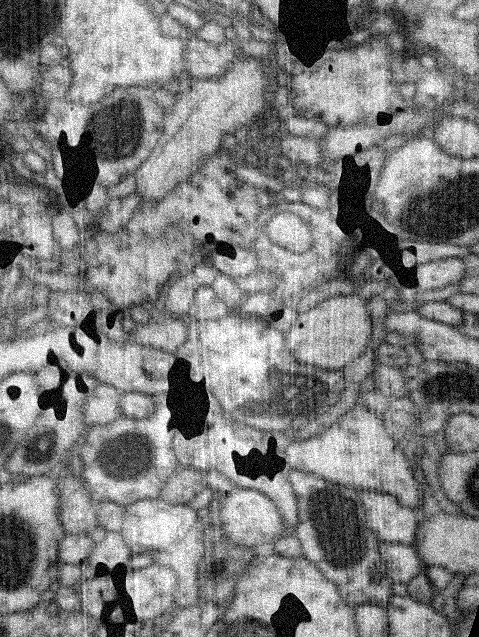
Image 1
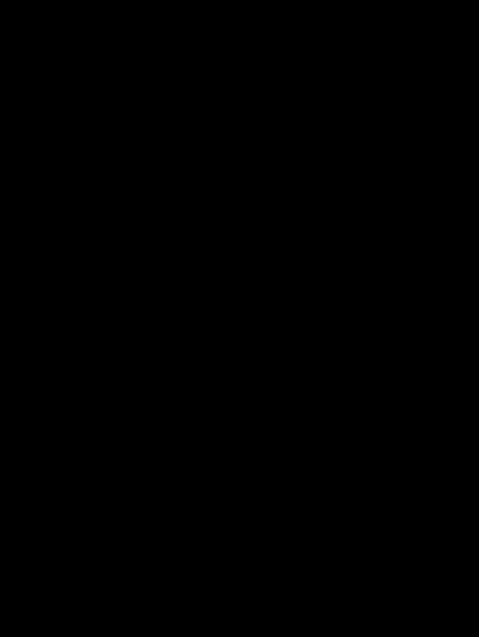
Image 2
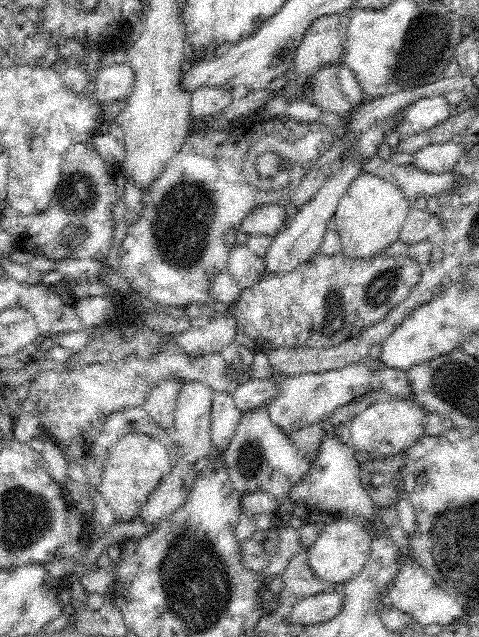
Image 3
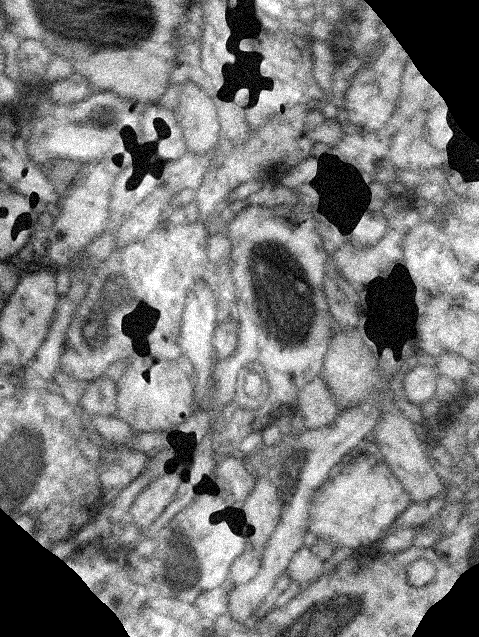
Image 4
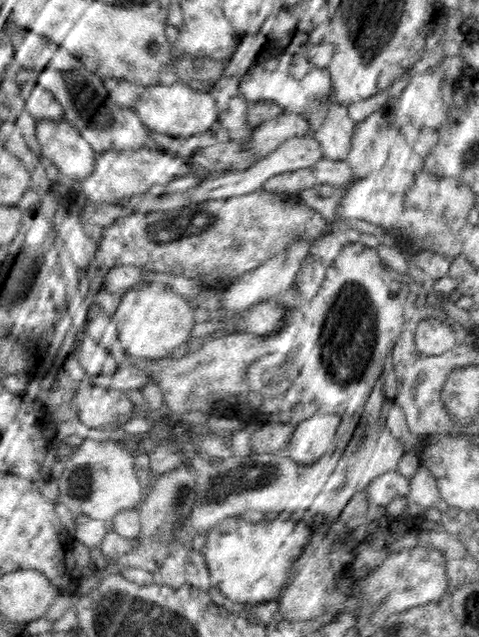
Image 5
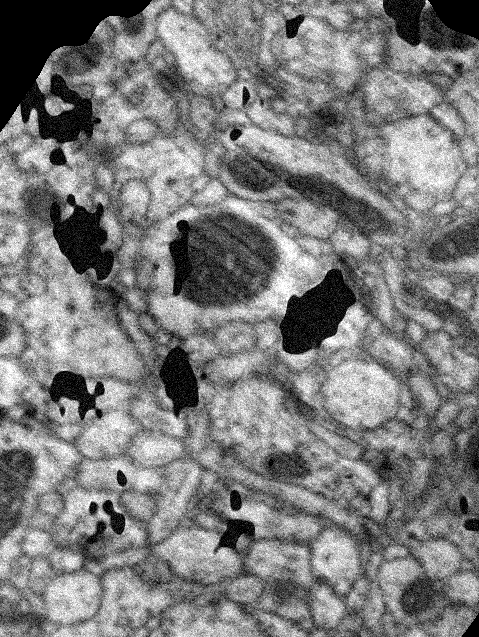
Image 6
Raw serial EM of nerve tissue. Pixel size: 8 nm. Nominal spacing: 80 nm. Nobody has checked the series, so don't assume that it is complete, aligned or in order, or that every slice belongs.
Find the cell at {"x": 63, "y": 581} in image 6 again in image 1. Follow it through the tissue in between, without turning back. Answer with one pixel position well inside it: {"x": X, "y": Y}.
{"x": 142, "y": 594}

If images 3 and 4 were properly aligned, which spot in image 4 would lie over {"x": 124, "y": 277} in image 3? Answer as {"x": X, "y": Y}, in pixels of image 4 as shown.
{"x": 301, "y": 209}

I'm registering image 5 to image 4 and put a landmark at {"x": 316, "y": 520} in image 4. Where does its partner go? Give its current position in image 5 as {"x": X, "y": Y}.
{"x": 207, "y": 543}

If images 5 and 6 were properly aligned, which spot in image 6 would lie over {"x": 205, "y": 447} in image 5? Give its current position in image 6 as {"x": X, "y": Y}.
{"x": 395, "y": 270}

